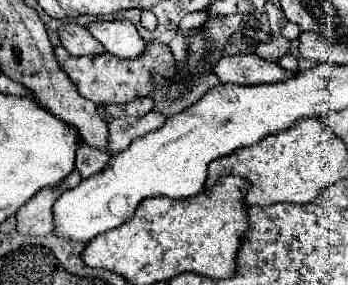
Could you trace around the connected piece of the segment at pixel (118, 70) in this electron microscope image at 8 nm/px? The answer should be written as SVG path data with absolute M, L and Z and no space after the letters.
M149 41L145 53L141 57L137 57L137 59L119 59L115 55L109 55L109 53L73 57L61 45L55 47L55 55L57 55L57 61L61 63L61 69L75 83L77 91L85 99L95 101L97 105L103 105L103 103L121 105L121 103L133 101L135 97L149 95L149 91L155 89L153 77L155 75L169 77L169 73L173 73L173 65L175 65L175 59L173 59L173 53L169 51L169 47L161 45L161 43L155 43L155 41Z

